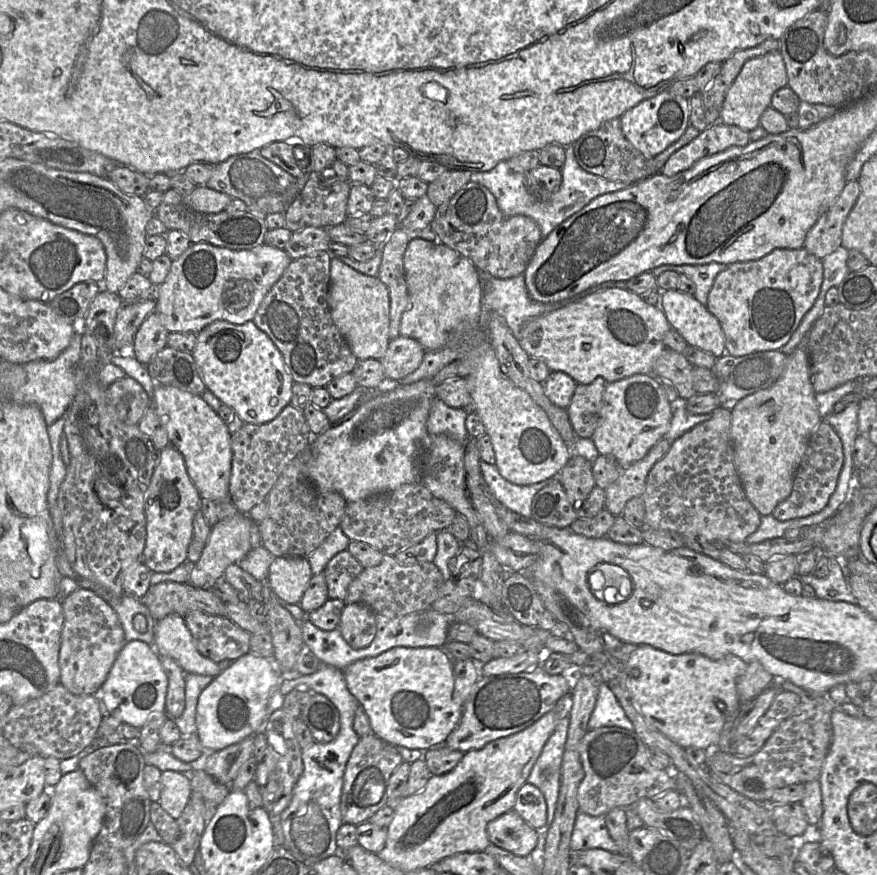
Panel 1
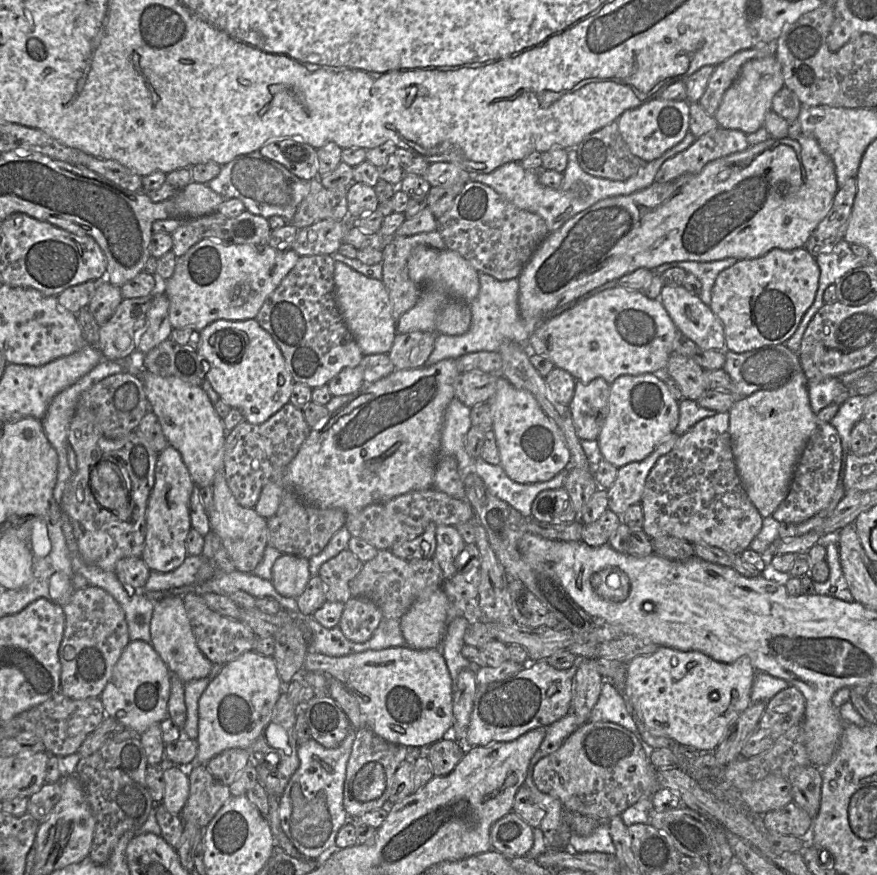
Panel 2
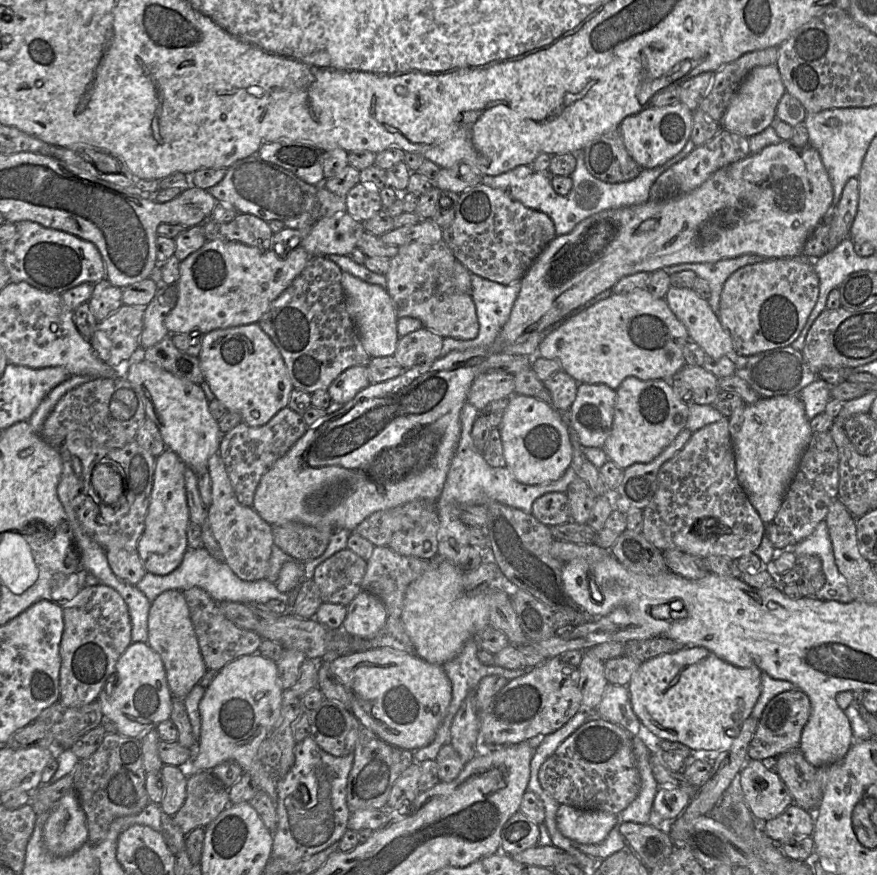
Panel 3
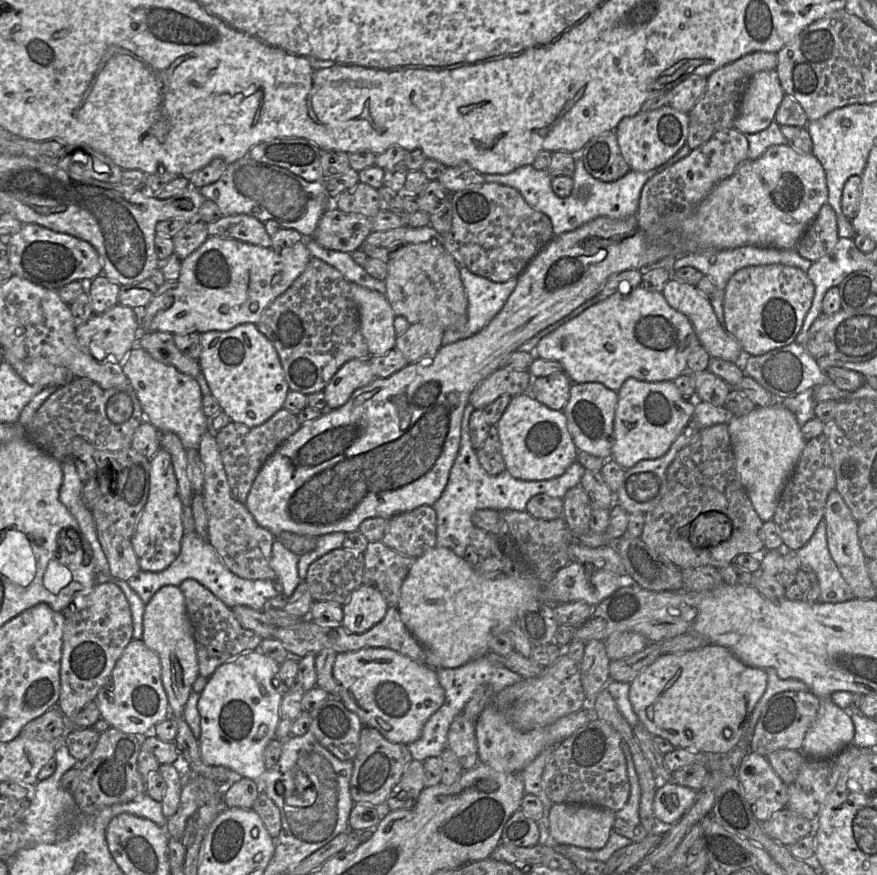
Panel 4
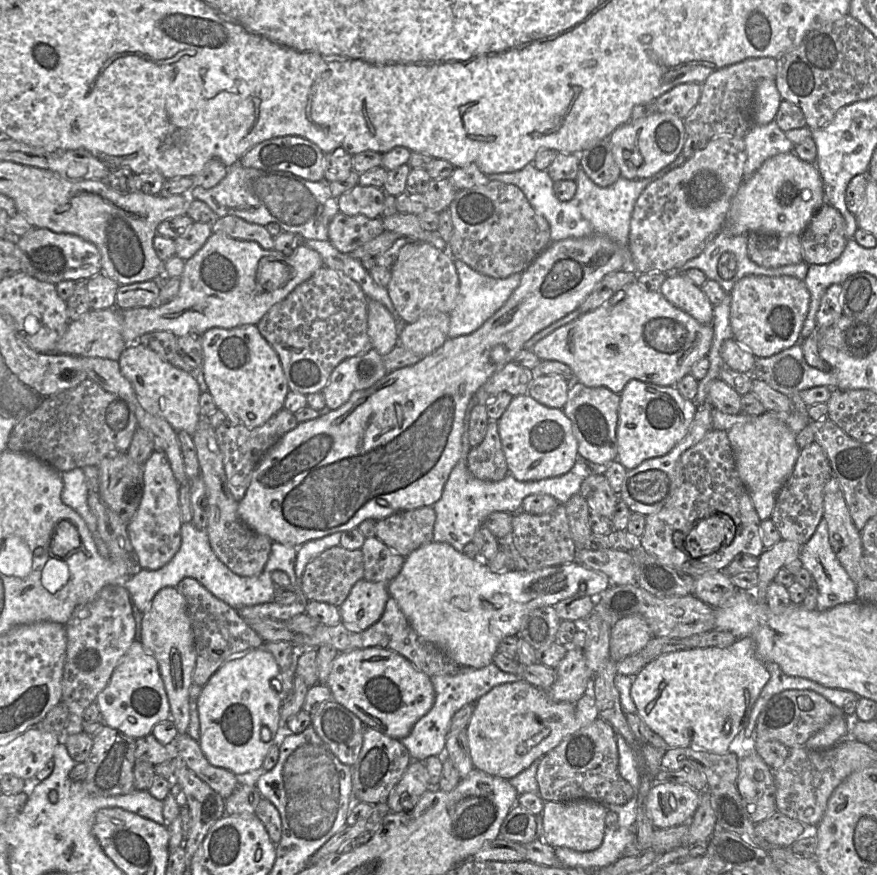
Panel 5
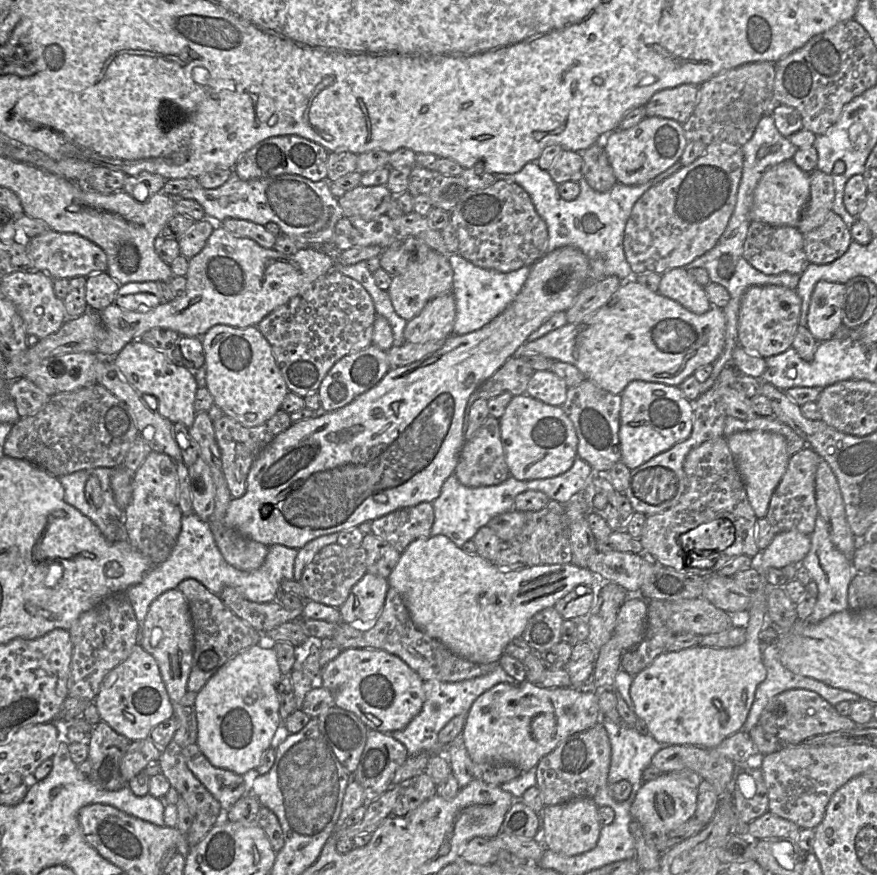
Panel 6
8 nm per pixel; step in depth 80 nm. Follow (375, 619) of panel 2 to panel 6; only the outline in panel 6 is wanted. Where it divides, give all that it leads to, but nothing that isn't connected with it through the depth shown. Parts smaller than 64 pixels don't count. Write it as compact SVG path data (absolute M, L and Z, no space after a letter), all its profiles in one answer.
M367 572L339 607L341 621L358 629L374 623L384 607L388 588L388 579Z

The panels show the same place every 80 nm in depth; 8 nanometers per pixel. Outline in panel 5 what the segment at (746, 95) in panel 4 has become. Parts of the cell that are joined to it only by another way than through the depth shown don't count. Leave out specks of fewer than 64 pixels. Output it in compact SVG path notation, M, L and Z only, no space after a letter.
M761 79L756 88L753 125L765 125L775 120L781 100L775 80Z

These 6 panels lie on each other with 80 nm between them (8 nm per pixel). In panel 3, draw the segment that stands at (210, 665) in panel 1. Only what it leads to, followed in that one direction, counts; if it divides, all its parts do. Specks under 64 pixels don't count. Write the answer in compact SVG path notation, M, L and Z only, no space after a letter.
M166 590L151 602L147 643L163 661L167 683L173 698L184 700L208 669L201 655L189 608L182 591Z

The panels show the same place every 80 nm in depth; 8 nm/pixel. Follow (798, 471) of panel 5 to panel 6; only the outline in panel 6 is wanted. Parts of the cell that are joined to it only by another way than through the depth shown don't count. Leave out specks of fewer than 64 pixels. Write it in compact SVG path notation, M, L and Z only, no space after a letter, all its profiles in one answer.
M809 446L791 456L785 474L775 489L766 519L776 533L798 531L811 535L815 529L818 508L816 504L815 476L821 457Z

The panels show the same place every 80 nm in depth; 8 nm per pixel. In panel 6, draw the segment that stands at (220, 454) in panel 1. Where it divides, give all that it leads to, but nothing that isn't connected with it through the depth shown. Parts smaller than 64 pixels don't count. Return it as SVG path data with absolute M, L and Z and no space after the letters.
M139 339L127 343L112 359L122 377L139 394L142 403L173 424L183 423L188 429L193 425L197 412L194 401L199 388L195 376L183 365L169 361L161 352Z

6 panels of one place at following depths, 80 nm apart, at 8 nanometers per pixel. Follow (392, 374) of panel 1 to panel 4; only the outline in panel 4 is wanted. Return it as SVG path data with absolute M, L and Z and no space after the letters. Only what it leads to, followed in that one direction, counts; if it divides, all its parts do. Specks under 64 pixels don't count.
M411 324L403 334L397 336L395 348L408 364L427 364L442 346L444 331L438 326Z

